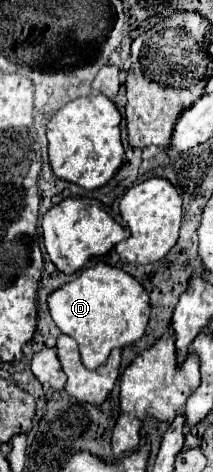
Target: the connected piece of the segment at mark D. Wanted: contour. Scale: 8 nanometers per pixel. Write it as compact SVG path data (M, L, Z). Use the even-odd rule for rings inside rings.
M106 262L94 264L76 280L54 290L48 298L48 306L56 326L78 342L82 362L90 370L106 364L114 348L124 348L140 340L146 332L152 310L144 286L128 272Z

